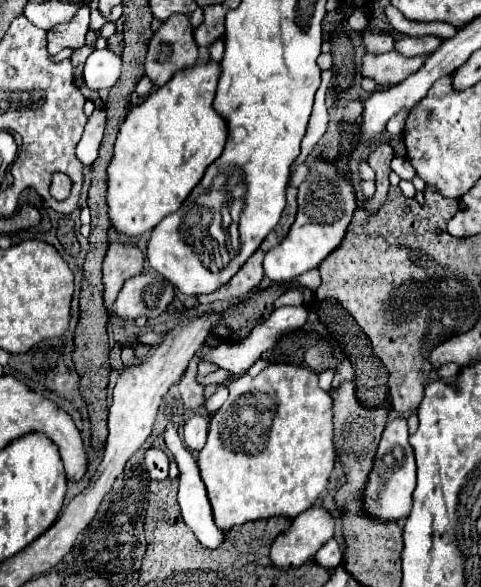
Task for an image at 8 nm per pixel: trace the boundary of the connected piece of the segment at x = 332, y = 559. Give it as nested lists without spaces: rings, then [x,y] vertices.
[[[334,539],[326,541],[320,547],[320,551],[316,553],[316,563],[326,567],[326,569],[336,569],[342,563],[342,553],[340,553],[340,547],[336,545]]]

